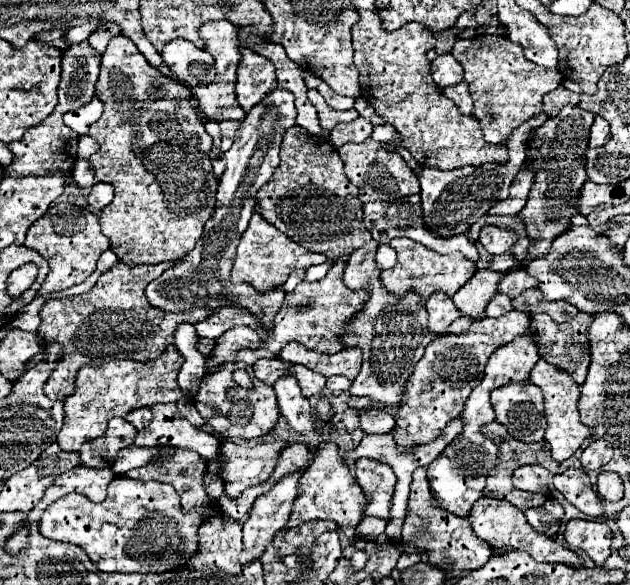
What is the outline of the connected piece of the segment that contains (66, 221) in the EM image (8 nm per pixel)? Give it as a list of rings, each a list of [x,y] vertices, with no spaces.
[[[61,202],[53,204],[39,220],[31,224],[31,228],[27,230],[25,246],[37,250],[49,262],[49,274],[39,294],[51,294],[55,290],[65,290],[83,282],[93,272],[99,256],[109,248],[109,240],[101,232],[95,214],[75,204]]]

